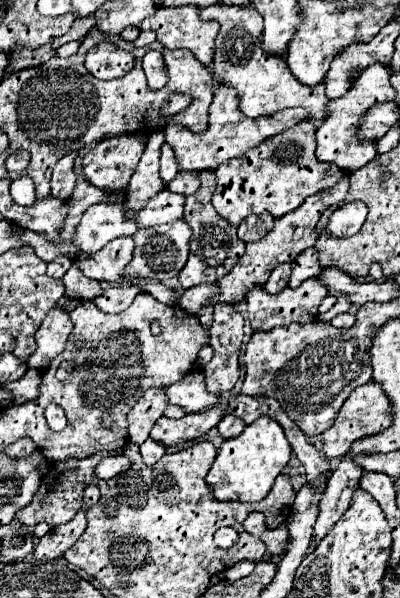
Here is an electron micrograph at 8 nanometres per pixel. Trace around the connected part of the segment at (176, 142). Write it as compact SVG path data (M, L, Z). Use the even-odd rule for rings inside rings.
M220 84L214 92L214 100L208 110L208 130L204 134L192 134L182 124L172 122L166 126L164 136L176 154L180 170L202 172L202 170L216 170L222 162L242 156L246 150L260 146L270 136L276 136L306 118L308 118L308 112L304 112L304 108L286 108L270 118L248 118L240 112L236 90L228 88L226 84Z

